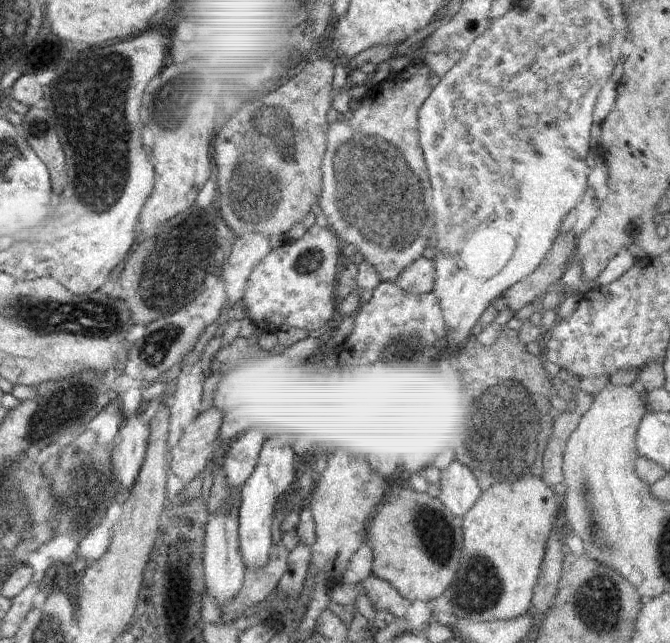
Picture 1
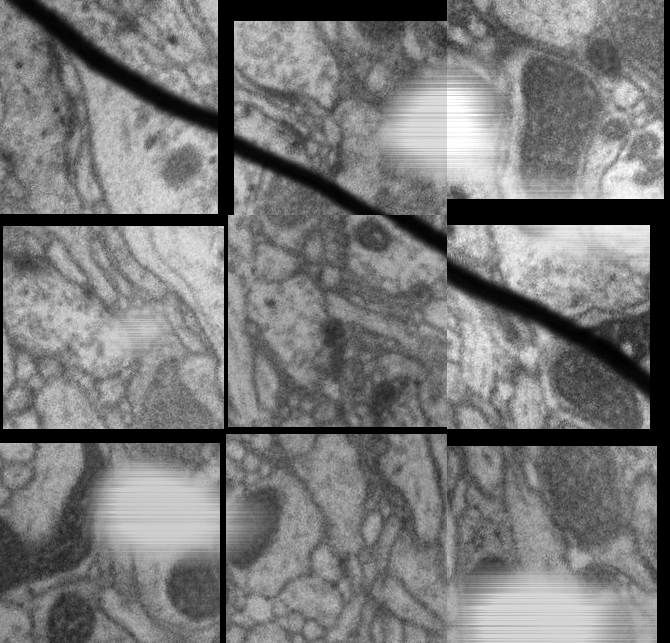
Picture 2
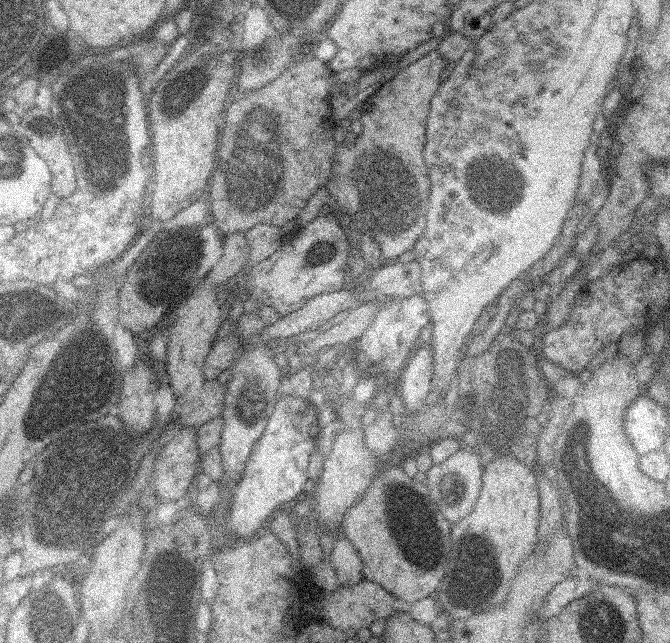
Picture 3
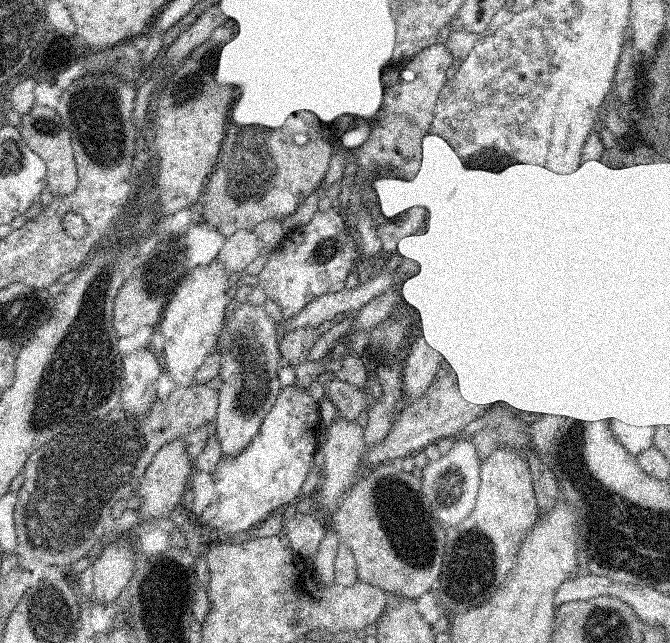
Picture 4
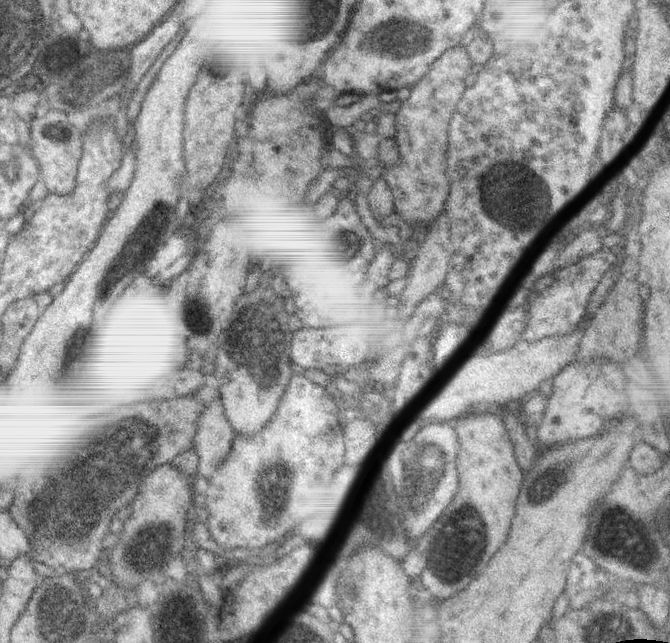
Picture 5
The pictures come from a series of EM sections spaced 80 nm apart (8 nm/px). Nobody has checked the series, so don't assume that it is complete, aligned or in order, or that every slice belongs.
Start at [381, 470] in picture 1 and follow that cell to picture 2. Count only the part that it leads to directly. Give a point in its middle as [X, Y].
[296, 439]

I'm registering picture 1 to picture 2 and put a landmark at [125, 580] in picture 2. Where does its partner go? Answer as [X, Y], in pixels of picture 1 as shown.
[545, 573]

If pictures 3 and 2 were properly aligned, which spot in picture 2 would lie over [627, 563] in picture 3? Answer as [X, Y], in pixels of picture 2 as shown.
[43, 570]

